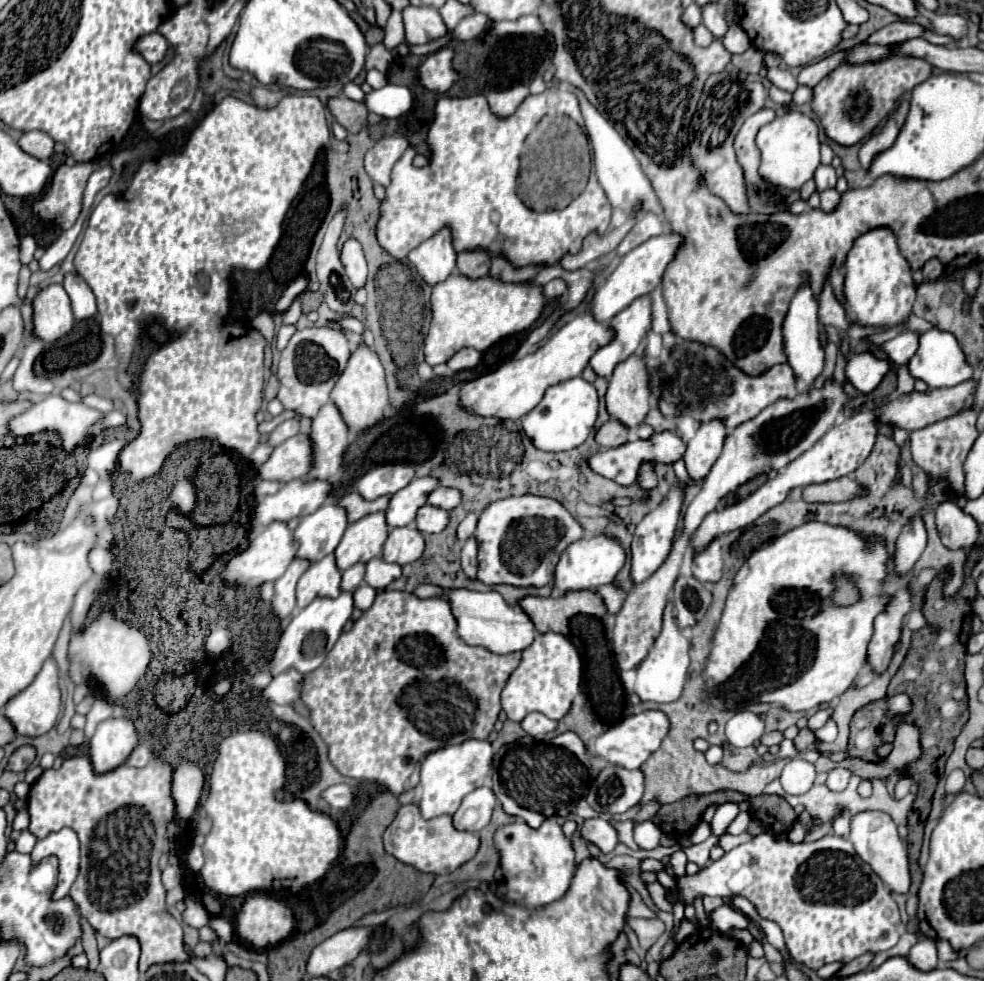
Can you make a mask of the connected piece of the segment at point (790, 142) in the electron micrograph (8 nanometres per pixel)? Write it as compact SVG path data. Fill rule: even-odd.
M786 111L782 117L776 117L772 123L764 125L756 137L758 149L762 153L760 175L776 185L788 189L800 189L808 179L812 179L816 167L820 165L820 139L818 125L812 117L800 111Z

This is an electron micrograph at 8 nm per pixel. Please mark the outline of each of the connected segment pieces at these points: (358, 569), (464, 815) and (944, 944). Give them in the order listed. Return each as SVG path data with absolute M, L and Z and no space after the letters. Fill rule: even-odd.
M356 563L342 575L342 591L354 591L364 581L364 563Z
M480 787L464 797L460 809L452 815L454 827L460 831L480 831L492 819L492 809L496 805L496 795L490 787Z
M936 941L938 945L938 959L940 961L954 961L956 959L956 951L950 947L948 941Z

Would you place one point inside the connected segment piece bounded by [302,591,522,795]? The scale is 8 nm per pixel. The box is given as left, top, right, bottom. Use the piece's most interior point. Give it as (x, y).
(400, 684)

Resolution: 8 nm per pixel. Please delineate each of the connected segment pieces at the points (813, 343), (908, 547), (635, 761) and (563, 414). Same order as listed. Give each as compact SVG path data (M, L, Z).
M808 279L804 281L804 285L798 289L798 293L794 295L786 321L784 321L784 351L788 355L788 363L794 369L800 389L808 389L812 387L812 381L822 373L824 367L824 349L820 345L820 323L818 323L818 301L812 295L812 289L808 285Z
M912 517L902 527L900 537L896 539L896 553L894 553L894 571L898 577L904 577L912 571L922 551L926 549L926 539L928 539L926 527L920 517Z
M644 711L638 715L632 715L628 719L624 719L622 723L614 725L612 729L604 731L596 743L594 743L594 757L604 759L608 763L616 763L622 765L626 769L638 769L662 743L664 735L668 733L668 717L662 711Z
M574 377L568 381L560 381L552 385L544 399L532 409L528 415L522 417L522 427L526 435L534 441L536 449L540 451L566 451L582 445L590 431L594 429L598 417L598 393L592 383L584 381L582 377Z

